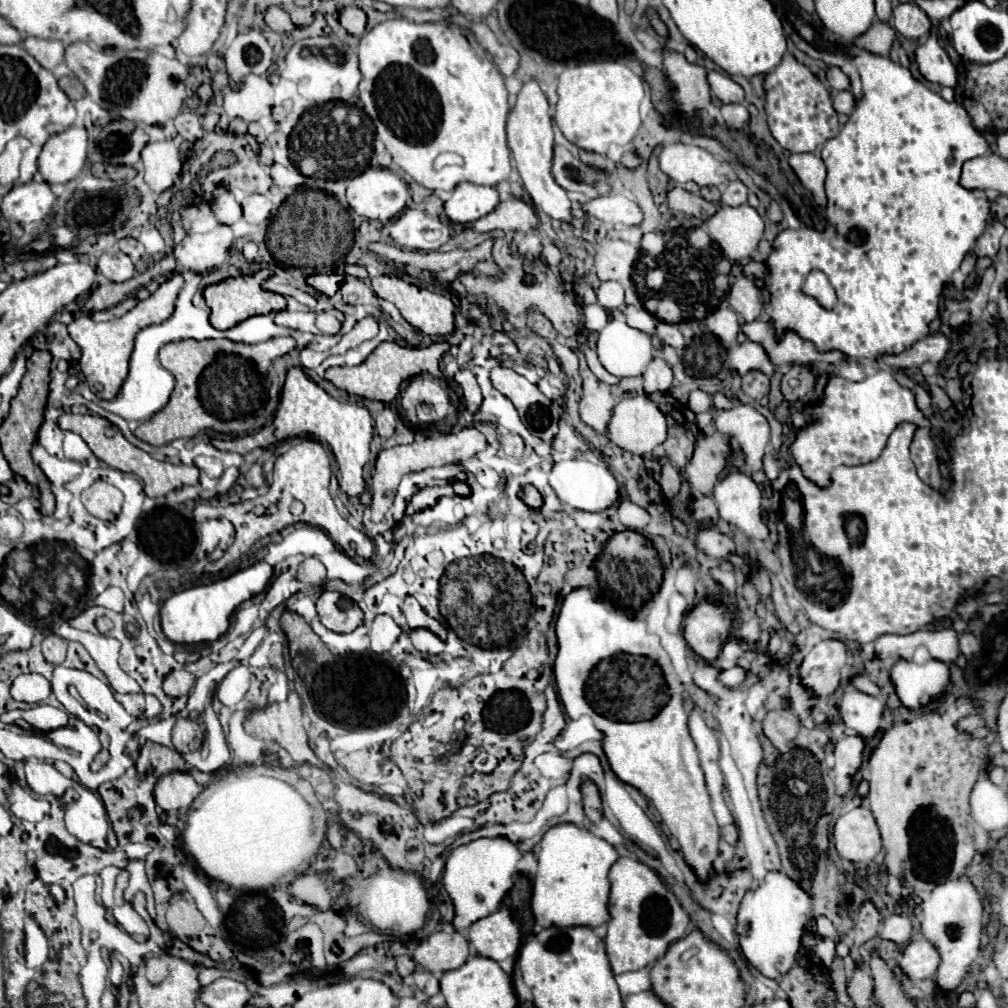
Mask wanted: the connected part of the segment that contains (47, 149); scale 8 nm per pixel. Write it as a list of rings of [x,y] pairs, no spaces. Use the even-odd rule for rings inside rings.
[[[74,126],[60,134],[54,134],[48,138],[38,158],[40,176],[50,184],[76,178],[86,162],[86,146],[88,132],[84,126]]]

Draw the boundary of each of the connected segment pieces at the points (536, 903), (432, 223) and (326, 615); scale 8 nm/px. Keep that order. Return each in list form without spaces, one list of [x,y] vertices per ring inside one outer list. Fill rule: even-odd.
[[[576,824],[552,826],[538,854],[538,872],[534,876],[532,912],[540,926],[602,926],[608,922],[608,870],[620,858],[616,848],[588,828]]]
[[[406,208],[398,220],[392,222],[390,226],[390,236],[398,246],[410,248],[410,250],[438,250],[448,238],[450,238],[450,226],[440,222],[438,218],[426,216],[422,210],[416,208]]]
[[[324,592],[324,608],[316,608],[320,622],[332,632],[352,632],[362,624],[362,610],[354,600],[338,592]]]

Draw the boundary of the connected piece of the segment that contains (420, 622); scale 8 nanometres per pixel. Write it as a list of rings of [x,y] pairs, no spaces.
[[[406,596],[404,606],[402,606],[402,614],[406,616],[410,628],[428,628],[438,638],[446,640],[446,628],[440,622],[436,622],[432,616],[428,616],[414,596]]]

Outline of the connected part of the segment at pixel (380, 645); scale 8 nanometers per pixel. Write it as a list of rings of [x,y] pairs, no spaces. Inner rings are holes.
[[[380,614],[370,626],[370,648],[376,654],[388,652],[392,644],[398,640],[398,636],[400,636],[400,626],[390,616]]]

